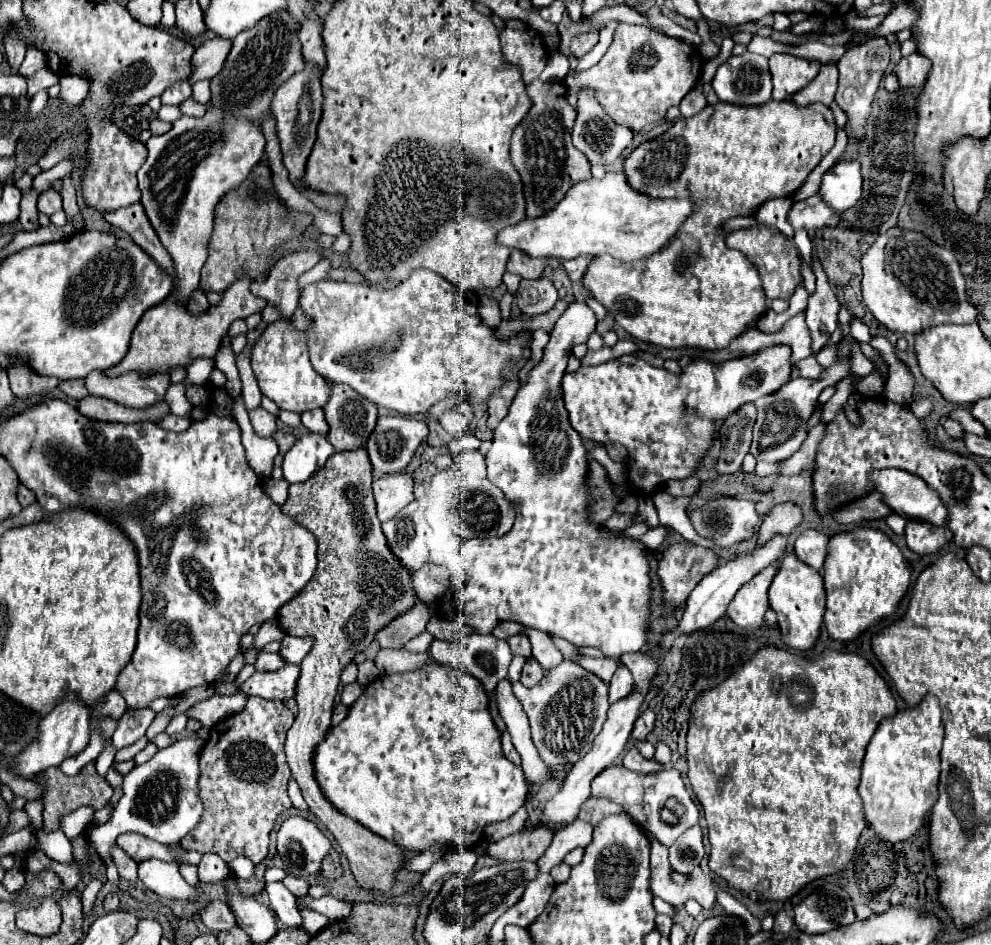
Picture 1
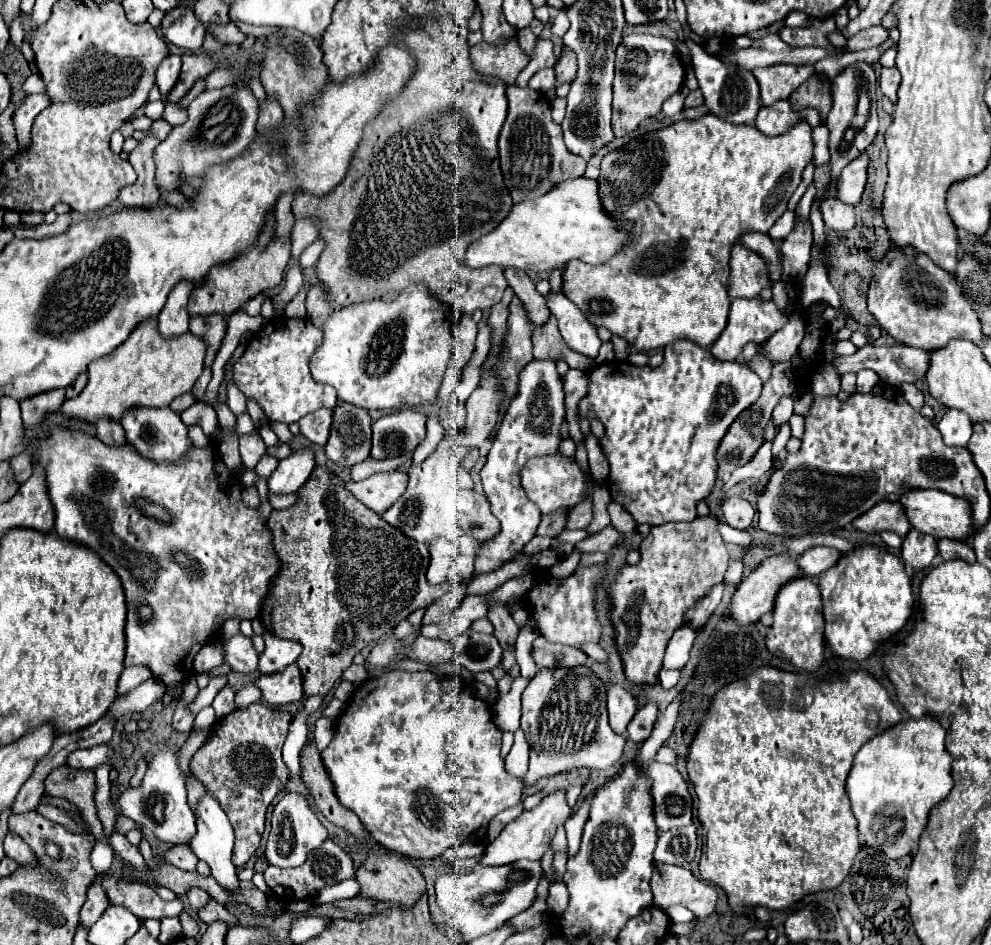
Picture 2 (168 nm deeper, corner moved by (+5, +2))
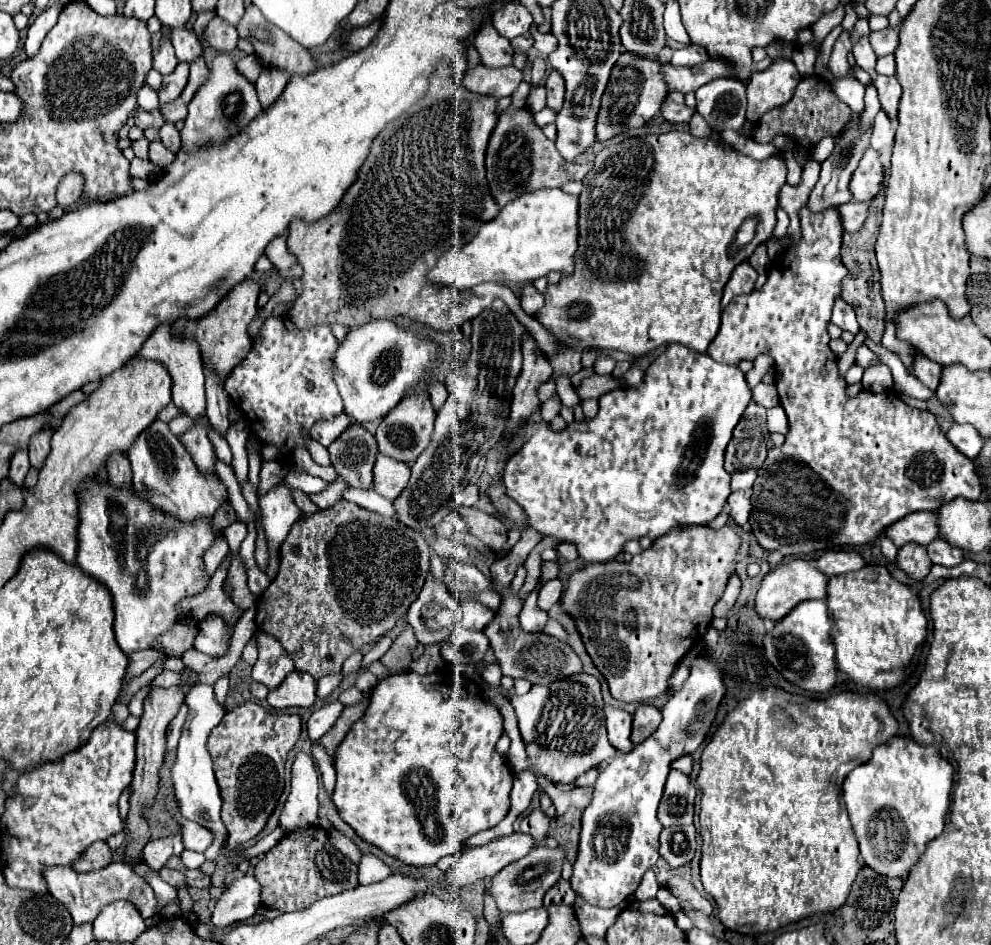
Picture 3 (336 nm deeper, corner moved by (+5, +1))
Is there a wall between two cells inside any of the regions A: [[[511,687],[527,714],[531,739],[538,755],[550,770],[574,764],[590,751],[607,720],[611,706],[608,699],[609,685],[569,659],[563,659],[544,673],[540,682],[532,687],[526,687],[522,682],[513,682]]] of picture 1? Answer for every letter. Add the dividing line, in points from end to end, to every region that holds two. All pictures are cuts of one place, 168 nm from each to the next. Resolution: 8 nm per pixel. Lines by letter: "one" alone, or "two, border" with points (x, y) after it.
A: one

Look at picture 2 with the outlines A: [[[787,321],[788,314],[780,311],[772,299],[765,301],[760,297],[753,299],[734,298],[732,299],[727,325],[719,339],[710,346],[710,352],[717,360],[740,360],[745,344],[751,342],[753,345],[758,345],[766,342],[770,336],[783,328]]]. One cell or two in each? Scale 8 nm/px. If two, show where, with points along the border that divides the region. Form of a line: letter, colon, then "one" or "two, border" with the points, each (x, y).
A: one

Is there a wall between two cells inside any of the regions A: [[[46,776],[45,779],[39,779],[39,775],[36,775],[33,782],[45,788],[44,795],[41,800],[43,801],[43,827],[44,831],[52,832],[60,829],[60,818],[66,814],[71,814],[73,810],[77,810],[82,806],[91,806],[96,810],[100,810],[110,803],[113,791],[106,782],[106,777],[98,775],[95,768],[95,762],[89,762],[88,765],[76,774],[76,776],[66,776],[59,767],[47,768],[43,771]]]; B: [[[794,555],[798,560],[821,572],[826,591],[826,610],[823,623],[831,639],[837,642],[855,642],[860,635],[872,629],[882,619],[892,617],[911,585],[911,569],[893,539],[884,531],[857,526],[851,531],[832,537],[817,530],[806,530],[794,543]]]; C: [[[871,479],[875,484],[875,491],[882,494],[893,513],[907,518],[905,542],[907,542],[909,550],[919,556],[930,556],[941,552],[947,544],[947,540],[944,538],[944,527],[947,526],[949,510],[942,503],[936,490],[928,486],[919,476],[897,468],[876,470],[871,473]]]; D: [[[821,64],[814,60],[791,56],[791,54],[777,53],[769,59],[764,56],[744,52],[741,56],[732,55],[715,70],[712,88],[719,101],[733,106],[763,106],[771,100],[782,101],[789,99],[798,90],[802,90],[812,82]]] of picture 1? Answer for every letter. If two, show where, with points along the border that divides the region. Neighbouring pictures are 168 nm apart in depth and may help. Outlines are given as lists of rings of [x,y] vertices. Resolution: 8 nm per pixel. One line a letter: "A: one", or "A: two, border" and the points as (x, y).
A: one
B: two, border (829, 537), (828, 552), (823, 561), (821, 571)
C: two, border (907, 519), (914, 518), (943, 527)
D: two, border (768, 59), (768, 71), (772, 85), (771, 98)

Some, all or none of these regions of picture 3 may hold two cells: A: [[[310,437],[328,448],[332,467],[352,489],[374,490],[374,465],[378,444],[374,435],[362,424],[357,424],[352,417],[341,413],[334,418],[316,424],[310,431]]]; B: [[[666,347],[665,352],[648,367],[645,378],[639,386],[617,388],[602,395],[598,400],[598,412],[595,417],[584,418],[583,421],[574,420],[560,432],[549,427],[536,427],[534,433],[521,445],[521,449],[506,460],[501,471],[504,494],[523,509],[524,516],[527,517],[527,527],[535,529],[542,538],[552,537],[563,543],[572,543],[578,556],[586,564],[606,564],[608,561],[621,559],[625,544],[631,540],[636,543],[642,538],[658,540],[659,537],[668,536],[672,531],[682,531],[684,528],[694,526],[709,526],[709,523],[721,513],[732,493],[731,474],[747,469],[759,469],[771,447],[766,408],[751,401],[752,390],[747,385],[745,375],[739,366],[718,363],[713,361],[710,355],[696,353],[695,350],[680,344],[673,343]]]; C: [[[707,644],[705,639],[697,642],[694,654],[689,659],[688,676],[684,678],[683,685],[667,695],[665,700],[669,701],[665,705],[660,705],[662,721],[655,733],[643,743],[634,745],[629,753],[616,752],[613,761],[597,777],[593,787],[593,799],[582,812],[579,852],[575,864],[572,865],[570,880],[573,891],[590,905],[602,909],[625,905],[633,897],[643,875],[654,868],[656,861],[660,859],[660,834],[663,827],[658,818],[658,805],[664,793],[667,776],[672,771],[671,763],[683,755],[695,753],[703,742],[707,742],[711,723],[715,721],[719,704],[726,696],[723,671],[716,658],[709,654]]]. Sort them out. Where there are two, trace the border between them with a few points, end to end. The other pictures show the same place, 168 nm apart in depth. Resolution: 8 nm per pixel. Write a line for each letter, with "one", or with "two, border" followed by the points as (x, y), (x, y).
A: two, border (354, 422), (340, 435), (327, 447)
B: two, border (751, 402), (745, 407), (734, 426), (724, 450), (723, 467), (730, 474)
C: one

